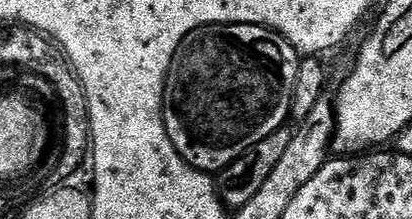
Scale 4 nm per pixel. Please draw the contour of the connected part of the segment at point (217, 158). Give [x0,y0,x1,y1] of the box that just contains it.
[163,24,300,172]

